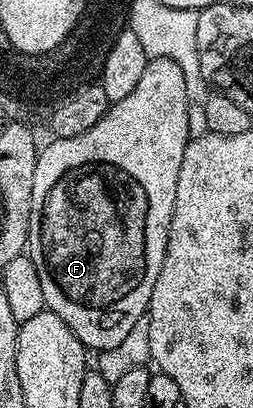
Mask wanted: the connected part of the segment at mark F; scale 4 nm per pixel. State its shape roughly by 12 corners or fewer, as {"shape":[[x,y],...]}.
{"shape":[[178,62],[34,166],[26,254],[85,349],[145,319],[188,134]]}

